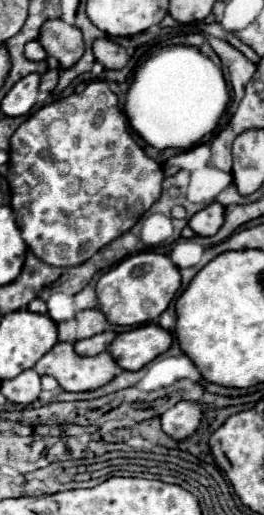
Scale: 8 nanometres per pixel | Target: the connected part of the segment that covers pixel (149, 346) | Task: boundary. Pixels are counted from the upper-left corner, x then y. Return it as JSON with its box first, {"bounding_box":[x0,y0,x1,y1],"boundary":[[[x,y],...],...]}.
{"bounding_box":[111,324,171,370],"boundary":[[[145,324],[117,334],[111,342],[111,356],[123,370],[141,370],[171,346],[171,334],[159,324]]]}

